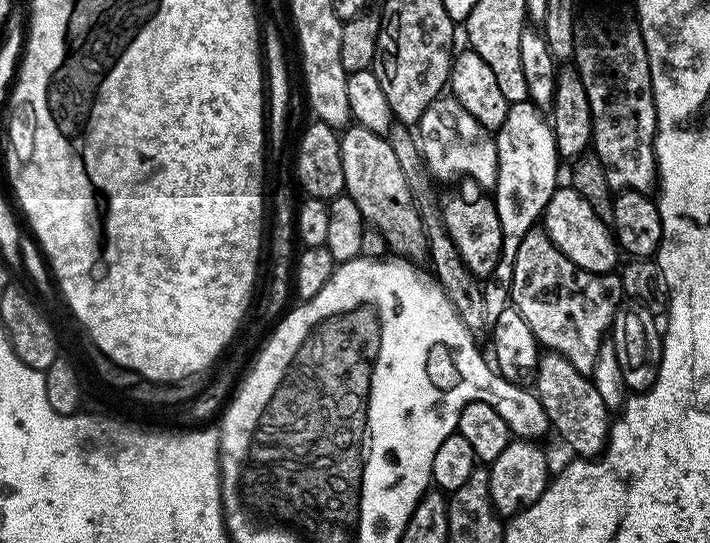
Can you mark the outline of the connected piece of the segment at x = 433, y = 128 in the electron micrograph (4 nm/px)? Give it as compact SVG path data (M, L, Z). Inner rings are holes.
M440 98L433 102L418 125L419 131L424 131L428 136L436 136L429 142L428 148L426 146L426 156L431 167L440 168L445 160L454 171L473 176L488 190L495 189L497 170L495 139L480 127L480 123L474 117L466 114L466 110L454 98L444 99Z

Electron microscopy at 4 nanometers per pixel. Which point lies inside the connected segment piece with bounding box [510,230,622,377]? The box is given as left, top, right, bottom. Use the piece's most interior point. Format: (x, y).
(571, 311)

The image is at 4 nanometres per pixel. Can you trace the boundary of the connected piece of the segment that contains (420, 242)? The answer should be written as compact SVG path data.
M349 126L343 129L340 136L340 153L342 154L342 170L344 171L344 191L362 210L362 218L369 225L372 224L380 231L380 236L400 256L405 256L408 262L420 260L429 255L428 238L424 231L422 218L416 209L406 178L403 177L402 168L398 164L397 155L391 149L391 142L388 138L374 134L370 130L359 126Z

